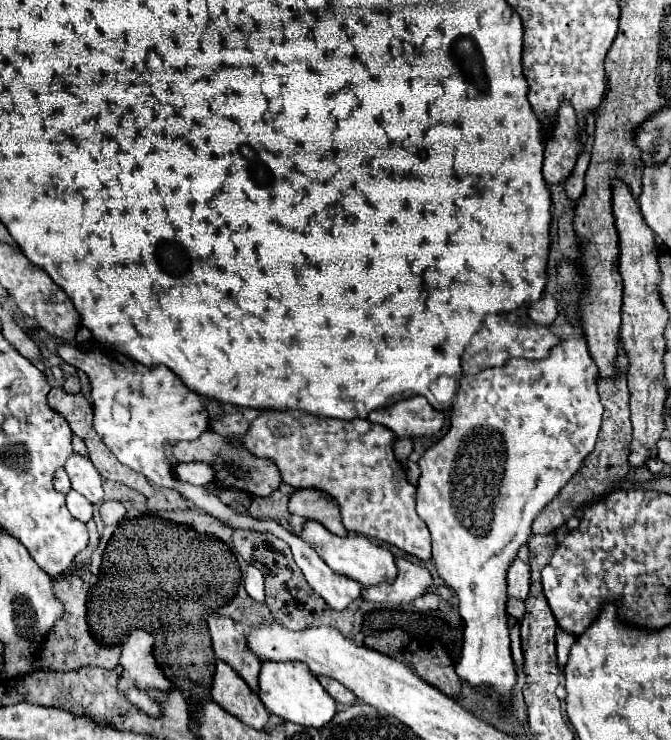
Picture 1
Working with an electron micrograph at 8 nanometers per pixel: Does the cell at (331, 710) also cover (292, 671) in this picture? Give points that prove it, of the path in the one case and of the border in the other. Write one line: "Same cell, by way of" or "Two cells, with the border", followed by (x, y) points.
Same cell, by way of (328, 710), (303, 688)

